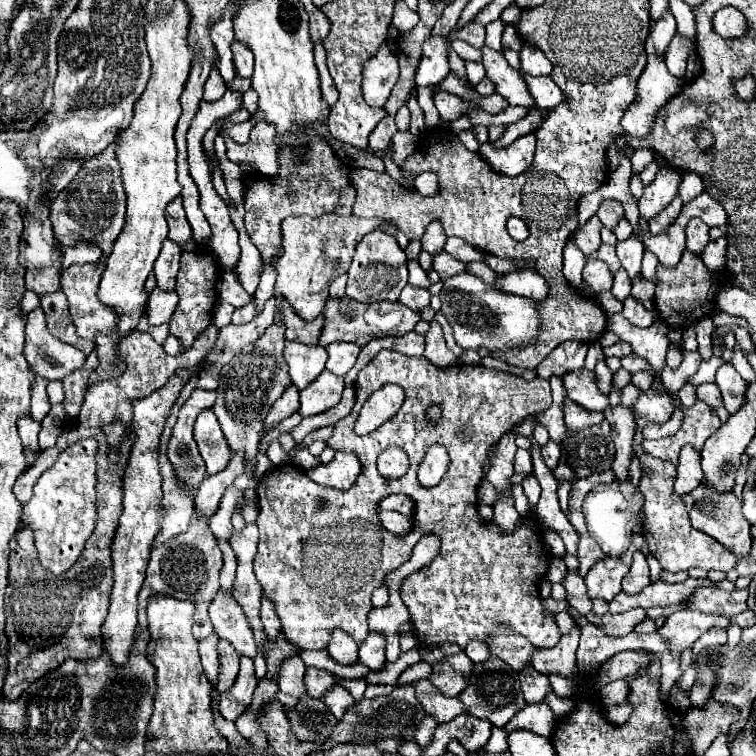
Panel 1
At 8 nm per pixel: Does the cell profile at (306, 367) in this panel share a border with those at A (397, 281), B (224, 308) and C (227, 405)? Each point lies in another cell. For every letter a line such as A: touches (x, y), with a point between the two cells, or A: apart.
A: apart
B: apart
C: touches (286, 362)

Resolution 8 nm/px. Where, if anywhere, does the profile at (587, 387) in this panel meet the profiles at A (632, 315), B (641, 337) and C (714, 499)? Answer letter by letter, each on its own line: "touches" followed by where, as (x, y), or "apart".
A: apart
B: apart
C: apart

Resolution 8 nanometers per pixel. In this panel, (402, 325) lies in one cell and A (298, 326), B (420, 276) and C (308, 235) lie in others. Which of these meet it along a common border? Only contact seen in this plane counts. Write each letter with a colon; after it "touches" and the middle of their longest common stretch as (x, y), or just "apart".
A: touches (322, 329)
B: apart
C: touches (324, 306)

